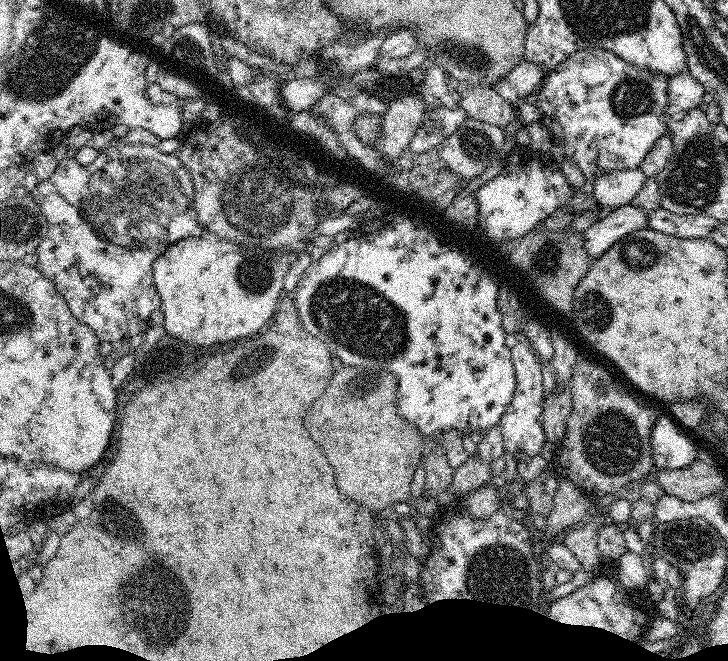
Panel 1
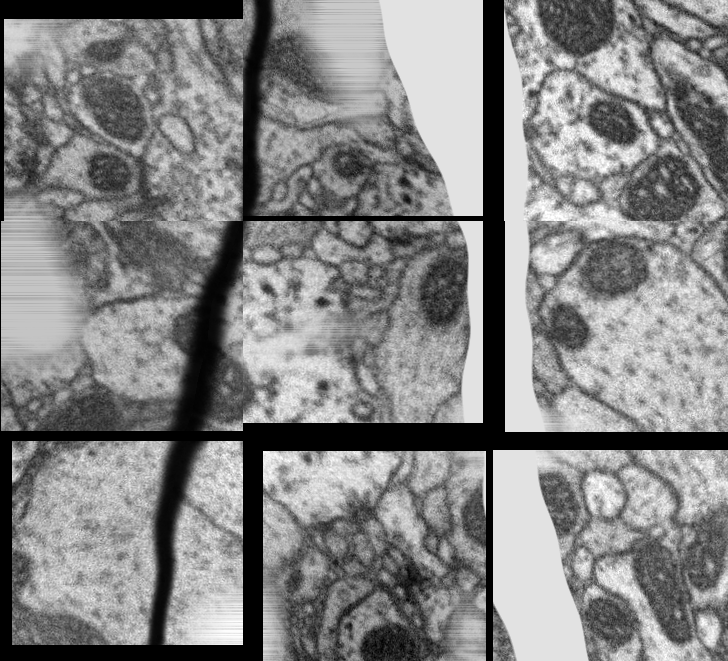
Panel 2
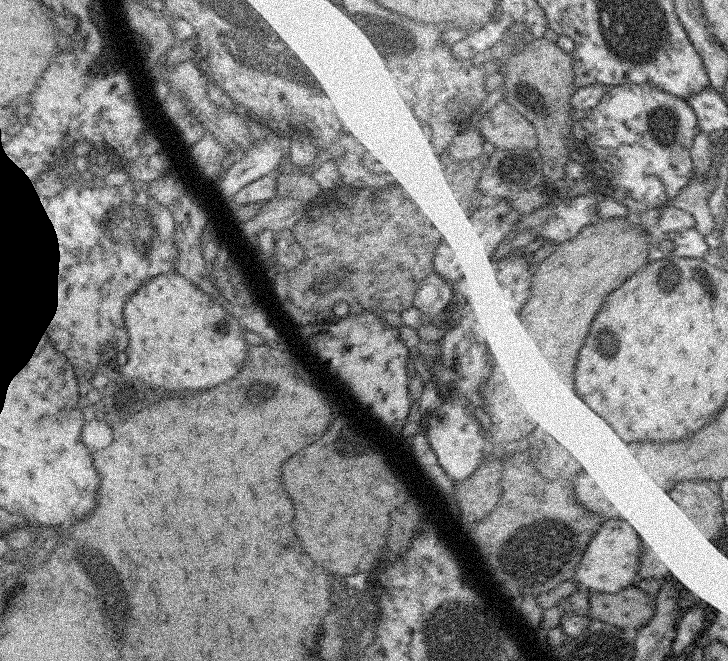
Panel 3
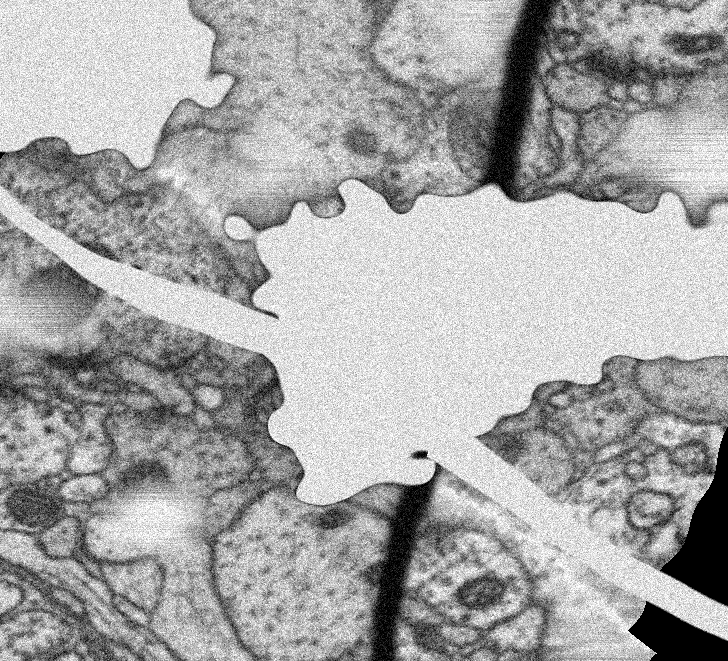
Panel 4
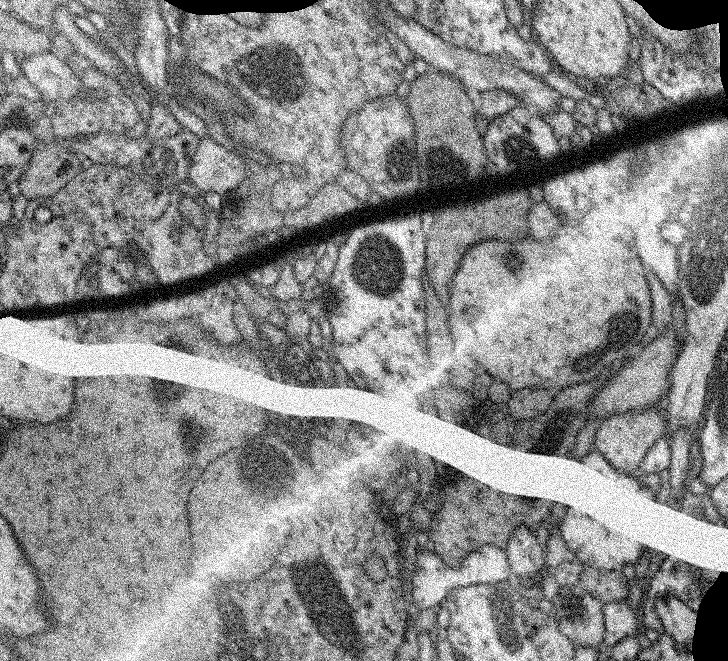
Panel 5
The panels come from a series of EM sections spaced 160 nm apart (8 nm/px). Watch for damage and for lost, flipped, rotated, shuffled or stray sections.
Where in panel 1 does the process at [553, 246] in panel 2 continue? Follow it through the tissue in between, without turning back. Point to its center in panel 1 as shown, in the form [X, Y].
[624, 222]

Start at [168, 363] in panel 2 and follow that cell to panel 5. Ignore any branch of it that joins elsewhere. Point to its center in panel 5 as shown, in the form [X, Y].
[11, 366]

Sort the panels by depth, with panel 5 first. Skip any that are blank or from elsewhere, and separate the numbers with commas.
5, 4, 3, 1, 2

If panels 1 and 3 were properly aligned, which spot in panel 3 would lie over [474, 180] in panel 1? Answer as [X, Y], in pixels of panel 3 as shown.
[487, 208]

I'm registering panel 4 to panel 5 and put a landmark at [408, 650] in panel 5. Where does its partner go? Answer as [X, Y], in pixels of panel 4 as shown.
[40, 354]

